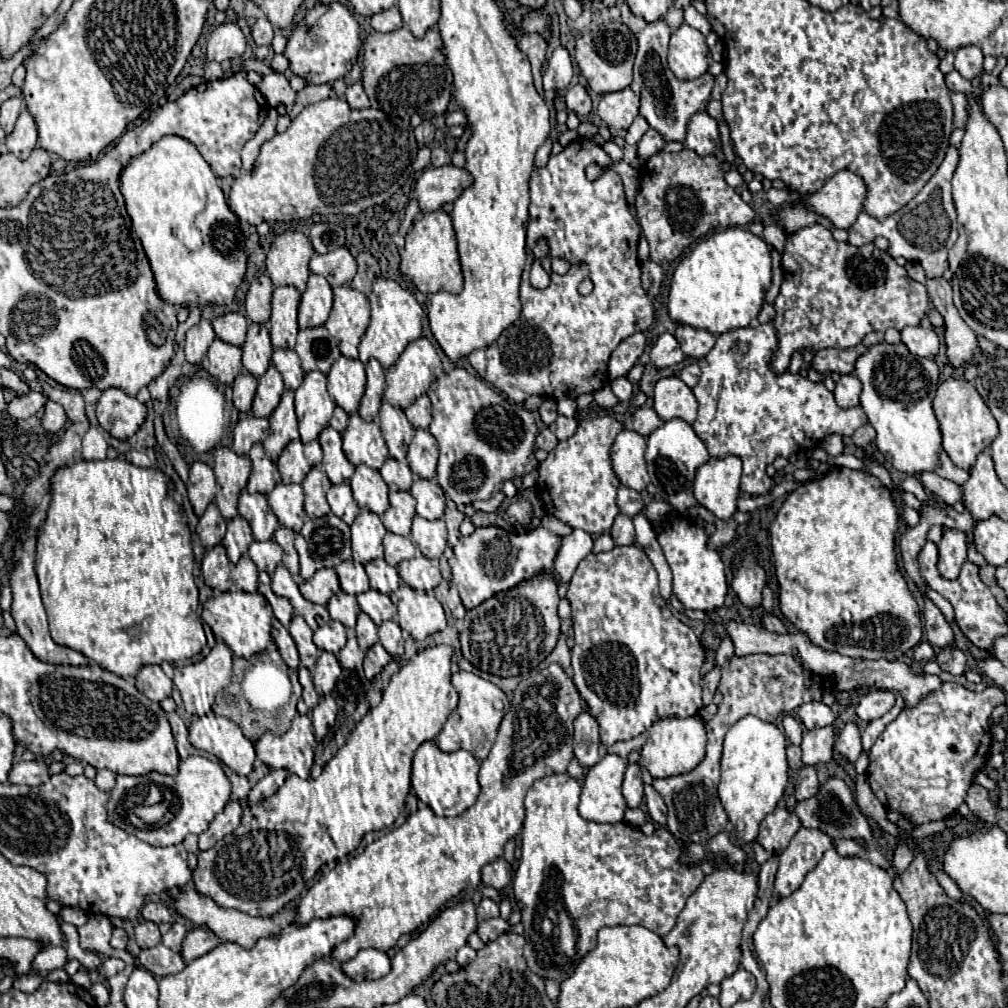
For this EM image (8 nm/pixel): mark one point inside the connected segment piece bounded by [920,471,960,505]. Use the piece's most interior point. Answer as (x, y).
(947, 491)

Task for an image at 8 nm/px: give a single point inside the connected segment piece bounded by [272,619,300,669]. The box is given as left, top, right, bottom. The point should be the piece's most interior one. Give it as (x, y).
(280, 634)

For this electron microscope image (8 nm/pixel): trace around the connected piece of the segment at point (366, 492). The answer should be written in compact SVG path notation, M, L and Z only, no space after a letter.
M358 465L350 479L350 487L352 487L354 499L362 511L384 515L386 509L390 507L388 487L376 469Z

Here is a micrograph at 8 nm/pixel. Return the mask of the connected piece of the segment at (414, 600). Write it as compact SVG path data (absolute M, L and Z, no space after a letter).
M400 585L390 599L398 607L400 627L416 641L424 641L428 635L446 629L444 609L436 597L430 597L424 591L414 591L408 585Z

